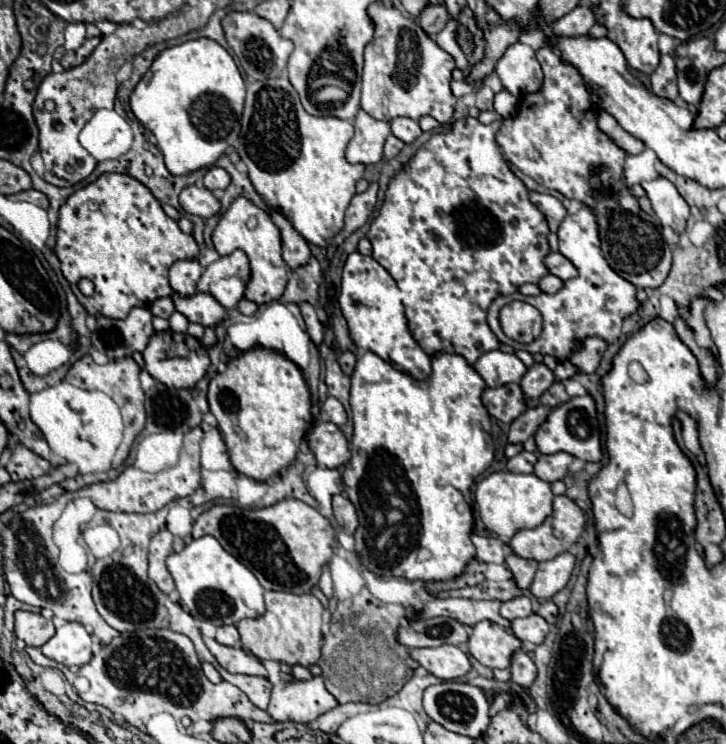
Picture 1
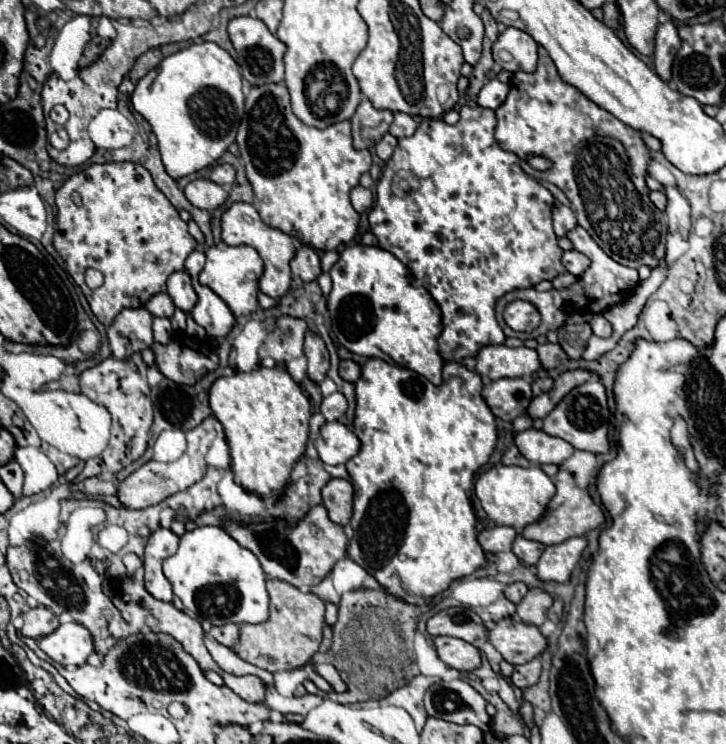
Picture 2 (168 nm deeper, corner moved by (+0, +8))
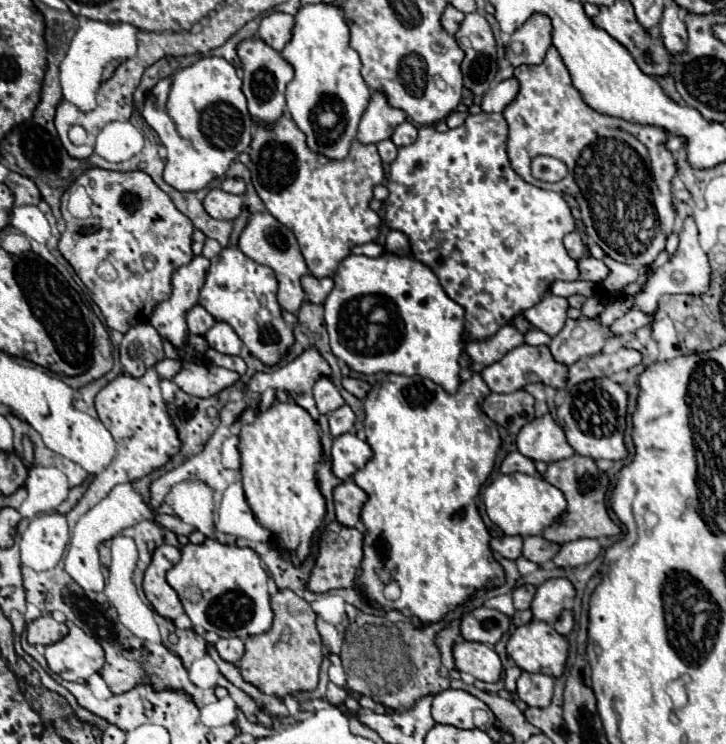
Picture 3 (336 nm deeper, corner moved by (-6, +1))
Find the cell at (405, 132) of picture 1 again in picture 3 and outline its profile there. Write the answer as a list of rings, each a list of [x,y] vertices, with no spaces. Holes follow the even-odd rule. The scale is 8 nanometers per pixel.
[[[404,121],[402,125],[396,127],[396,131],[394,131],[394,135],[392,135],[392,141],[394,141],[396,147],[412,145],[412,143],[416,141],[416,135],[418,135],[418,129],[416,129],[412,123]]]

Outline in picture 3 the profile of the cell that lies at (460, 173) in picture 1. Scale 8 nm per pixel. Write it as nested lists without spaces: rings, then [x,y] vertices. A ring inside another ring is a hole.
[[[478,113],[478,115],[468,115],[466,121],[456,127],[456,129],[450,129],[446,133],[440,133],[436,131],[434,127],[420,127],[418,129],[418,139],[416,143],[412,145],[406,145],[406,147],[400,147],[398,149],[398,157],[396,161],[392,163],[392,169],[390,169],[390,175],[388,175],[388,189],[390,189],[390,197],[388,201],[384,203],[386,205],[386,213],[384,213],[384,223],[390,231],[400,231],[408,237],[410,241],[410,251],[412,251],[412,257],[424,265],[428,265],[434,275],[438,277],[442,289],[446,291],[446,295],[460,303],[464,309],[466,309],[466,327],[464,327],[464,341],[486,341],[490,339],[492,335],[498,333],[500,327],[508,325],[510,319],[520,313],[520,311],[526,311],[530,307],[534,307],[536,303],[540,303],[546,295],[546,291],[550,289],[550,285],[554,281],[576,281],[578,279],[578,267],[576,267],[576,261],[566,253],[564,245],[562,245],[562,237],[570,231],[576,229],[574,225],[574,217],[572,217],[572,211],[568,207],[568,203],[562,199],[560,193],[554,193],[554,191],[544,191],[544,189],[538,189],[530,183],[526,183],[512,167],[510,167],[510,161],[508,161],[508,155],[506,155],[506,135],[508,135],[508,123],[506,119],[502,117],[502,113]],[[408,185],[416,185],[416,195],[410,195],[408,193]]]

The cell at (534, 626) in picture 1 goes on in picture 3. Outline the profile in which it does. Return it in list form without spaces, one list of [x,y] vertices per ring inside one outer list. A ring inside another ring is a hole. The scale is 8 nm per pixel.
[[[568,579],[544,581],[538,587],[532,607],[530,607],[534,619],[544,621],[548,625],[556,623],[556,619],[560,617],[560,613],[564,609],[564,597],[574,597],[574,587]]]

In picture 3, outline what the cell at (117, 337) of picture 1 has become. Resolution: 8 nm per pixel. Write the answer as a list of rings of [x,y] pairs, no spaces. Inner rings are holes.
[[[140,323],[124,333],[120,343],[120,363],[126,373],[140,377],[144,371],[164,359],[162,339],[150,323]]]

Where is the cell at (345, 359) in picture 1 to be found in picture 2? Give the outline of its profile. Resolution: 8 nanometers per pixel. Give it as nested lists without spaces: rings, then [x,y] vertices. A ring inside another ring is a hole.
[[[342,360],[338,372],[340,372],[340,378],[342,380],[352,382],[352,384],[360,378],[360,366],[356,362],[352,362],[352,360]]]

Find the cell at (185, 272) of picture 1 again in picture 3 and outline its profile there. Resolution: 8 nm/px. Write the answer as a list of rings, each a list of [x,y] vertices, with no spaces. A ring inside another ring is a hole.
[[[194,305],[188,313],[186,313],[186,323],[190,333],[194,335],[204,335],[212,325],[214,325],[214,317],[202,307],[202,305]]]

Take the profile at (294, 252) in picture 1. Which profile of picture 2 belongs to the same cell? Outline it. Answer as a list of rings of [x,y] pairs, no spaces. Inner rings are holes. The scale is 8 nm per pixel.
[[[298,246],[290,266],[292,266],[292,274],[298,276],[302,282],[312,282],[322,274],[320,258],[310,246]]]

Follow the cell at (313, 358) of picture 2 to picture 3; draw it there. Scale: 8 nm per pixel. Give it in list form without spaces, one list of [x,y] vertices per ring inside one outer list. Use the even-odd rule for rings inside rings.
[[[326,375],[316,379],[316,383],[314,383],[314,399],[316,399],[316,405],[318,405],[320,413],[330,413],[330,411],[338,409],[340,405],[344,405],[342,395],[338,393],[334,383]]]

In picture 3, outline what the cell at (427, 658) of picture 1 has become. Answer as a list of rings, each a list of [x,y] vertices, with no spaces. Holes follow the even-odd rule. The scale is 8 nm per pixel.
[[[456,643],[454,649],[454,663],[460,673],[470,673],[480,681],[494,683],[502,673],[502,665],[494,649],[484,643]]]

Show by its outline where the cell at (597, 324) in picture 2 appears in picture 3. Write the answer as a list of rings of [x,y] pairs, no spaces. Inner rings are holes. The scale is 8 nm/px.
[[[630,309],[624,317],[616,319],[616,321],[610,325],[610,331],[612,331],[614,335],[626,335],[626,333],[632,333],[632,331],[644,327],[648,321],[650,321],[648,315],[644,315],[644,313],[638,311],[638,309]]]

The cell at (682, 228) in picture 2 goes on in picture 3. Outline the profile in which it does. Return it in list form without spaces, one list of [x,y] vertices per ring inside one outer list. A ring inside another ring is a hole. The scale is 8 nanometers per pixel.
[[[692,217],[684,219],[682,231],[680,231],[680,245],[678,251],[674,253],[674,257],[660,269],[656,269],[652,273],[652,279],[648,279],[644,291],[640,291],[638,295],[634,295],[634,307],[654,315],[656,313],[656,301],[660,295],[664,293],[690,293],[690,295],[702,295],[710,285],[710,265],[708,265],[708,257],[706,253],[700,249],[698,245],[698,229]]]

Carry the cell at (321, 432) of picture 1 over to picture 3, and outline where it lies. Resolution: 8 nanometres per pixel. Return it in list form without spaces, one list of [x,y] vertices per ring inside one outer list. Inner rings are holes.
[[[344,433],[332,443],[332,473],[338,479],[354,475],[372,457],[372,449],[366,441],[360,441],[354,433]]]

